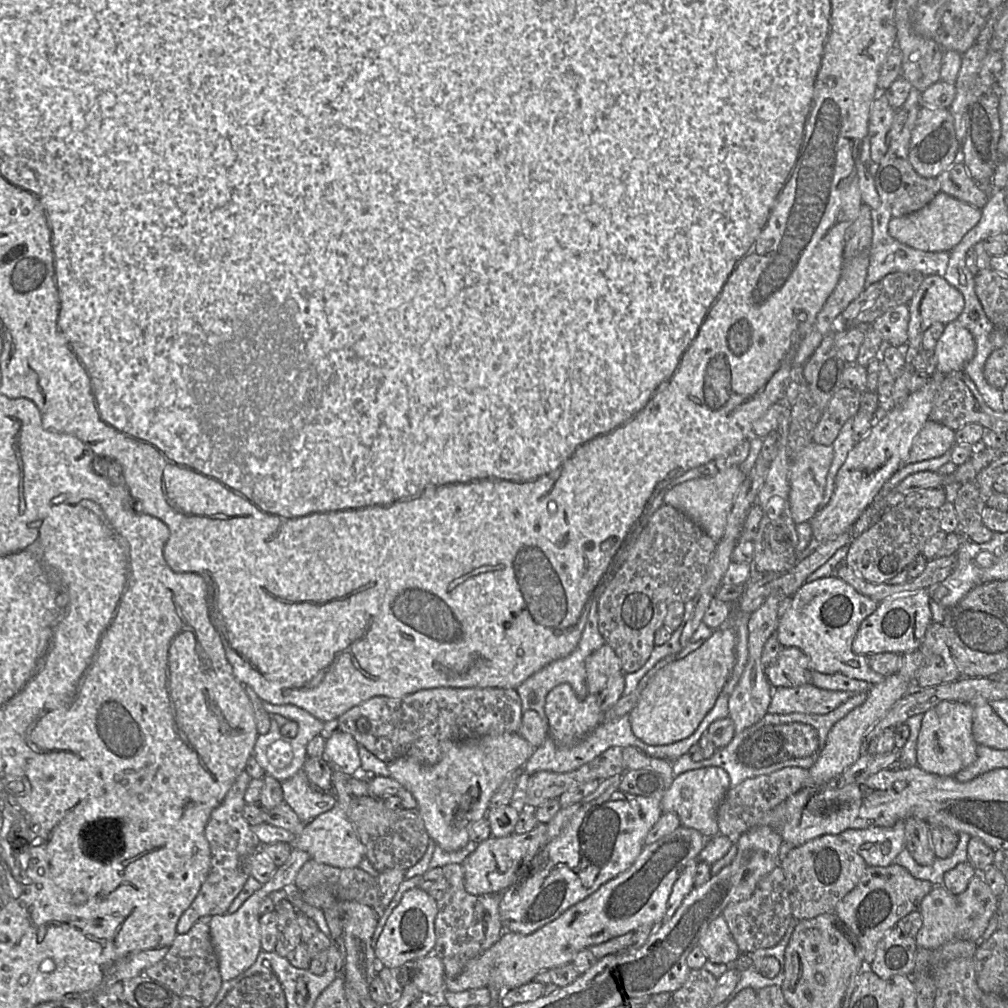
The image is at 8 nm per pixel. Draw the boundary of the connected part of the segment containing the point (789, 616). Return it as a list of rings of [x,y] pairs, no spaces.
[[[832,574],[806,582],[795,592],[791,607],[779,618],[774,633],[783,647],[797,647],[803,651],[809,658],[811,670],[825,674],[841,673],[874,685],[884,681],[886,676],[869,666],[866,655],[856,654],[852,642],[862,621],[877,606],[878,603],[872,598]]]

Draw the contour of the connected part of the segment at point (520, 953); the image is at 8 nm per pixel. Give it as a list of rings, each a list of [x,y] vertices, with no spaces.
[[[680,826],[656,842],[645,845],[635,862],[627,870],[602,884],[584,900],[570,906],[555,920],[527,935],[503,931],[499,940],[488,950],[470,960],[459,975],[446,977],[446,990],[462,992],[481,987],[489,987],[489,989],[493,987],[501,991],[511,989],[533,980],[541,971],[548,971],[571,963],[576,954],[585,948],[606,942],[630,931],[636,931],[643,925],[660,924],[666,920],[665,914],[673,885],[687,864],[691,860],[698,859],[708,838],[696,829]]]

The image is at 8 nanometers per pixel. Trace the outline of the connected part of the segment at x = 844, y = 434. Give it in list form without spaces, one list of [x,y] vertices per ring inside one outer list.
[[[851,417],[844,423],[841,430],[839,431],[838,436],[832,443],[834,456],[827,474],[826,487],[824,490],[824,497],[821,503],[821,507],[827,505],[830,501],[835,489],[835,478],[837,472],[845,462],[848,453],[857,442],[857,436],[854,433],[853,426],[854,417]]]

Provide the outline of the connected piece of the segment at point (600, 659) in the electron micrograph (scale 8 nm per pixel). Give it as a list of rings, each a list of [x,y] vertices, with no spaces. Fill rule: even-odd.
[[[607,643],[587,657],[585,669],[588,693],[596,695],[600,694],[612,677],[623,672],[620,659]]]

